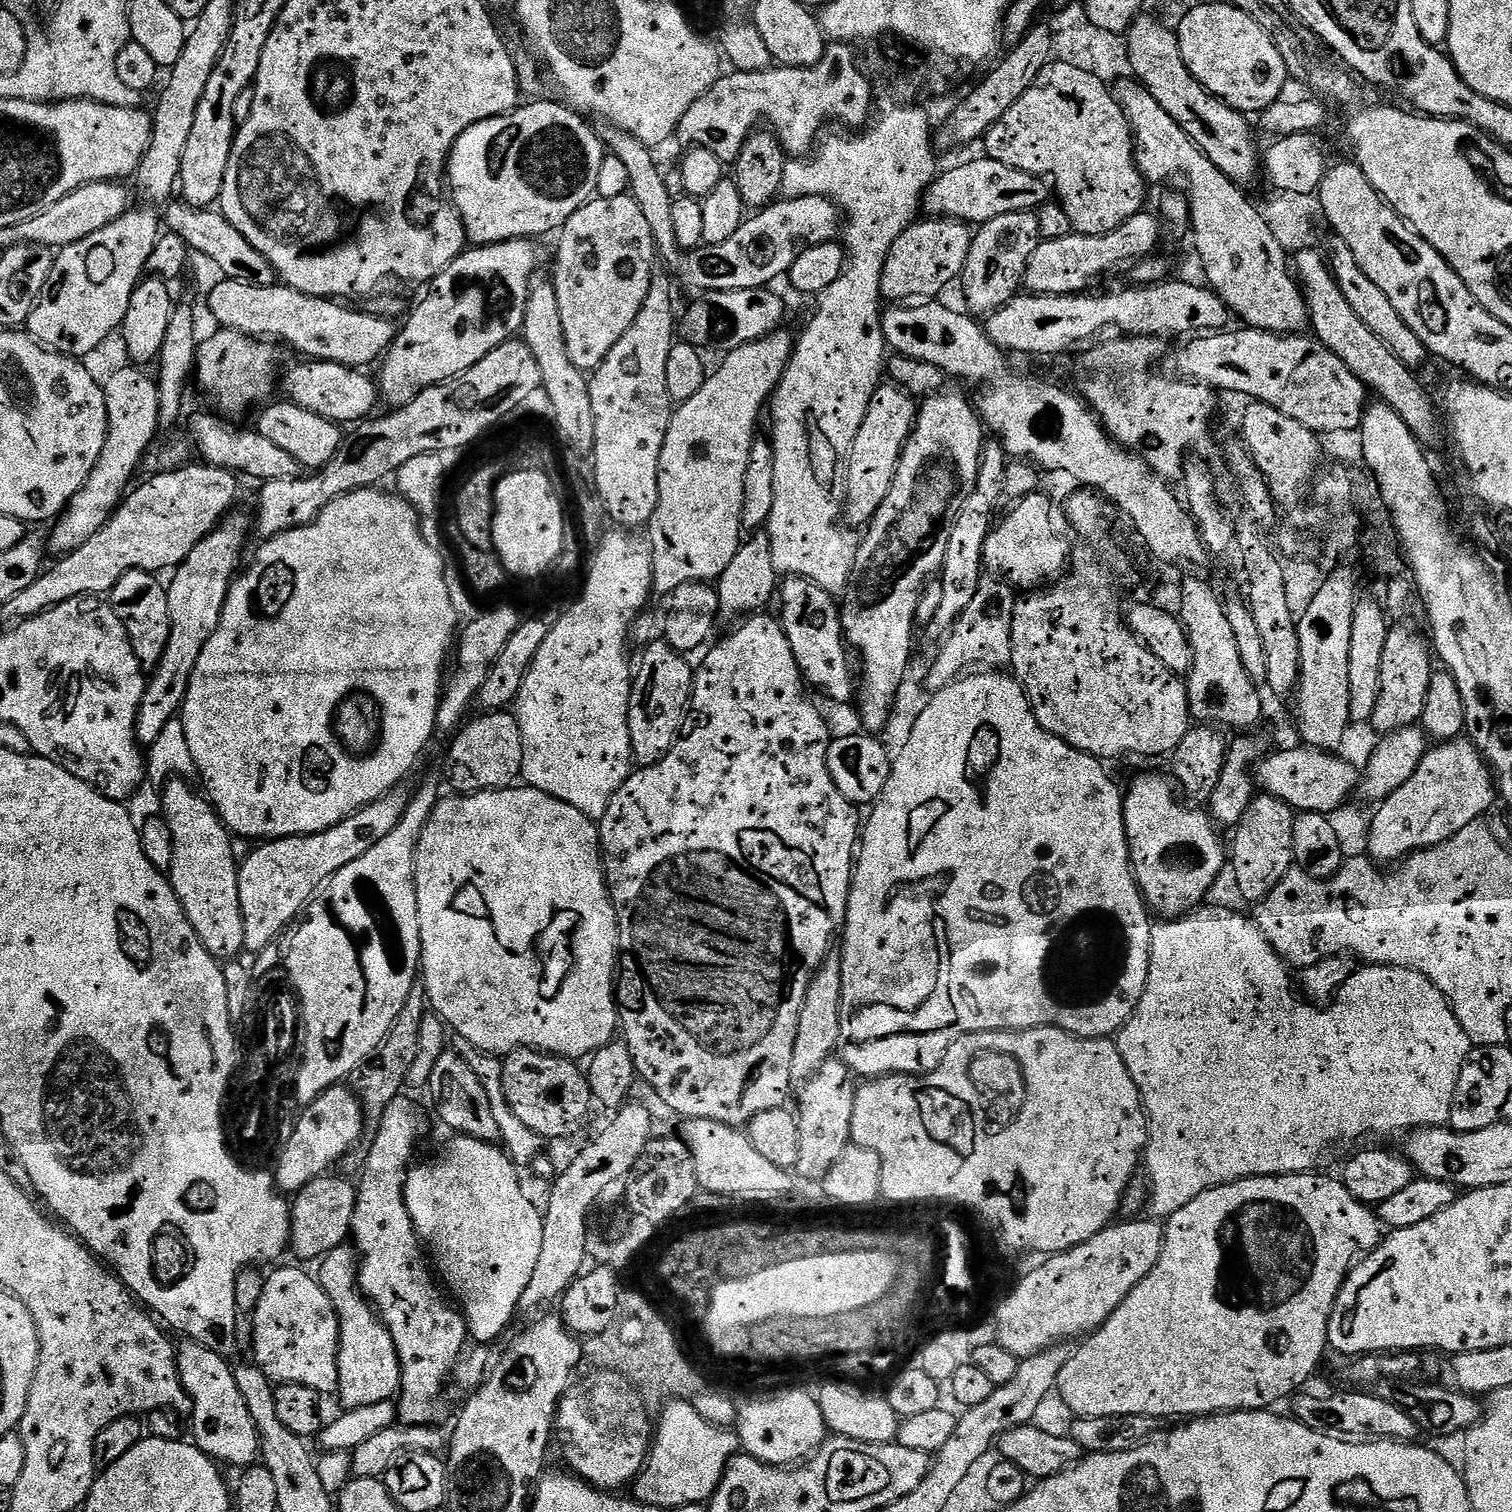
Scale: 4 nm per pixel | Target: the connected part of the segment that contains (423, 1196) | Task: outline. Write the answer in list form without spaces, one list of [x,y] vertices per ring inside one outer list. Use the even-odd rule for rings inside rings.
[[[456,1134],[451,1138],[453,1140],[433,1160],[417,1163],[409,1171],[404,1184],[404,1201],[416,1235],[420,1237],[443,1287],[454,1300],[456,1295],[455,1303],[464,1314],[469,1337],[475,1343],[477,1340],[480,1344],[488,1344],[507,1330],[512,1315],[517,1315],[526,1286],[530,1286],[530,1278],[534,1278],[542,1254],[544,1217],[541,1209],[523,1198],[519,1185],[521,1173],[506,1151],[495,1143],[476,1140],[473,1136]]]

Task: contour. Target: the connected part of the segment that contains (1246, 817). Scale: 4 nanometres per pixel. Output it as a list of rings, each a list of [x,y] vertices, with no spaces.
[[[1267,794],[1257,795],[1250,802],[1246,814],[1242,814],[1240,823],[1234,829],[1236,837],[1233,838],[1232,844],[1230,840],[1230,863],[1235,873],[1238,874],[1239,889],[1242,890],[1245,901],[1265,900],[1270,894],[1270,890],[1274,890],[1274,886],[1278,886],[1280,879],[1286,873],[1293,871],[1292,847],[1294,846],[1295,821],[1294,809],[1289,804]]]

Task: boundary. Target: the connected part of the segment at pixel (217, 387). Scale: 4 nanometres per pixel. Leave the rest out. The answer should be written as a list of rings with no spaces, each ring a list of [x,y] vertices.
[[[216,330],[196,349],[195,383],[197,380],[201,390],[216,403],[215,411],[221,417],[244,416],[251,408],[267,405],[275,397],[272,395],[276,388],[278,392],[278,381],[282,376],[279,350],[275,343],[263,338],[248,336],[244,332]]]

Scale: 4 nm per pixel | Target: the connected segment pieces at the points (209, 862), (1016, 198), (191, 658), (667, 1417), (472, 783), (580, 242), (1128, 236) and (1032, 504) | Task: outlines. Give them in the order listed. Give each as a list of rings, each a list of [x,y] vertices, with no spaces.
[[[172,778],[164,788],[160,796],[160,804],[164,821],[170,826],[170,834],[174,834],[174,862],[170,879],[172,888],[180,904],[184,907],[186,918],[194,926],[202,946],[216,960],[232,962],[237,959],[239,952],[245,951],[244,946],[244,919],[242,918],[242,906],[238,898],[238,861],[232,849],[233,833],[222,823],[212,803],[199,791],[191,788],[189,781],[184,778]]]
[[[981,158],[968,160],[949,172],[941,171],[925,190],[922,208],[932,218],[962,220],[969,226],[979,226],[994,218],[1002,218],[1002,214],[1031,212],[1049,200],[1050,184],[1045,177],[1011,168],[997,160]]]
[[[239,510],[229,512],[218,527],[202,538],[202,542],[198,542],[198,546],[194,546],[194,550],[190,550],[188,557],[171,573],[172,584],[167,585],[172,627],[170,642],[166,642],[166,650],[158,666],[151,669],[136,715],[136,738],[141,745],[151,746],[158,742],[158,734],[162,734],[166,722],[177,719],[183,709],[194,666],[198,666],[198,654],[202,654],[202,646],[210,642],[210,634],[218,630],[228,592],[242,568],[240,555],[248,544],[248,531],[253,531],[253,528],[249,513],[247,516]]]
[[[673,1400],[660,1415],[644,1468],[631,1485],[631,1495],[641,1504],[658,1506],[661,1510],[684,1508],[687,1504],[703,1505],[716,1493],[729,1460],[737,1452],[735,1431],[706,1421],[692,1402]]]
[[[488,710],[484,716],[473,715],[452,736],[450,745],[446,750],[448,756],[448,772],[446,768],[446,780],[453,784],[455,791],[460,794],[469,792],[490,792],[498,788],[511,788],[521,779],[522,770],[522,734],[518,730],[518,722],[515,715],[508,710]]]
[[[631,195],[618,198],[593,198],[583,204],[559,229],[560,245],[556,248],[556,293],[558,314],[562,314],[562,330],[574,366],[581,370],[595,370],[610,354],[610,350],[630,330],[642,302],[652,285],[652,270],[657,267],[656,239],[642,215],[642,206]]]
[[[1142,210],[1122,226],[1110,230],[1104,236],[1081,236],[1073,234],[1066,238],[1054,238],[1053,240],[1041,240],[1040,245],[1030,254],[1030,262],[1026,266],[1023,287],[1029,293],[1037,296],[1074,296],[1083,293],[1099,276],[1108,276],[1111,272],[1116,272],[1119,268],[1127,269],[1136,263],[1137,260],[1143,260],[1145,256],[1153,255],[1156,248],[1162,244],[1162,221],[1155,211]]]
[[[1037,490],[1026,499],[1015,501],[1004,521],[1002,516],[986,538],[985,569],[1016,590],[1039,589],[1055,581],[1070,564],[1074,547],[1072,523],[1065,516],[1063,507],[1059,503],[1052,504],[1051,498],[1042,493]]]

